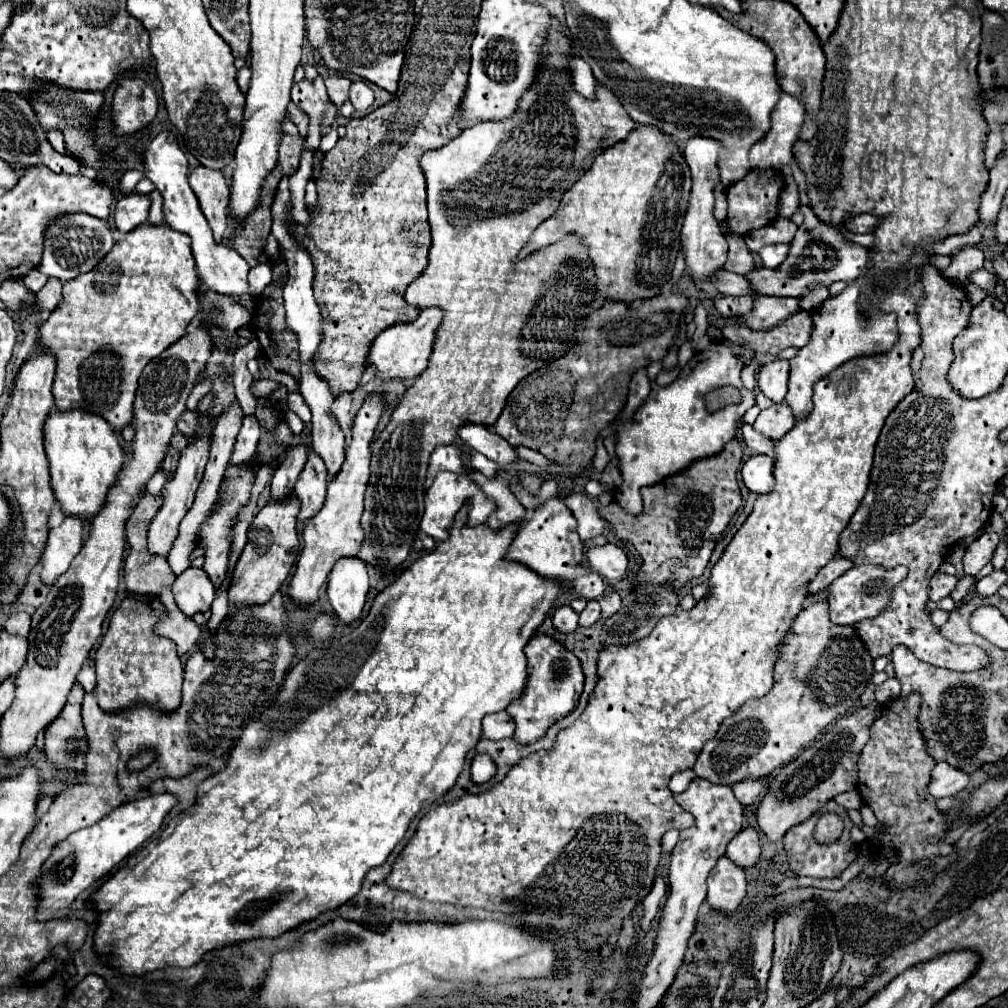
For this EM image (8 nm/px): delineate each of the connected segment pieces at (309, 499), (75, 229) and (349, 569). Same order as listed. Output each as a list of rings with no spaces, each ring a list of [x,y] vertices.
[[[311,452],[295,484],[295,494],[301,500],[301,510],[297,516],[301,522],[305,522],[307,518],[315,516],[321,510],[325,490],[327,490],[327,480],[329,480],[329,474],[327,474],[325,462],[315,452]]]
[[[71,214],[71,216],[65,216],[63,220],[59,220],[55,224],[65,228],[65,232],[49,232],[47,234],[43,260],[39,264],[39,270],[43,270],[43,274],[55,276],[63,282],[93,270],[99,264],[99,260],[115,244],[115,238],[111,234],[107,220],[99,220],[99,218],[93,218],[89,214]]]
[[[341,558],[331,574],[329,574],[329,600],[333,606],[333,612],[343,622],[353,622],[361,616],[365,596],[369,592],[369,576],[367,576],[367,564],[357,558]]]

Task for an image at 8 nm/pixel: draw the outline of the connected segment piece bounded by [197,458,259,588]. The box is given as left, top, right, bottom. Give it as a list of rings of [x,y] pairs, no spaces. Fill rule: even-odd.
[[[251,458],[249,462],[243,464],[229,464],[227,472],[225,472],[225,480],[221,484],[219,490],[219,500],[215,510],[207,516],[207,520],[201,524],[201,532],[197,538],[197,546],[205,550],[205,564],[203,570],[209,574],[211,582],[215,584],[215,588],[221,586],[221,582],[225,580],[227,574],[227,562],[229,562],[229,552],[231,552],[231,532],[233,526],[237,524],[237,514],[239,510],[249,502],[251,498],[251,490],[255,484],[255,474],[257,474],[257,462],[255,458]]]

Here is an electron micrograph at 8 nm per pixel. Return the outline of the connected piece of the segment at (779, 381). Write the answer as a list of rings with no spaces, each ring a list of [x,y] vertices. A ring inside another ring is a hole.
[[[773,360],[759,370],[757,386],[773,402],[783,402],[787,394],[787,382],[789,382],[789,360]]]

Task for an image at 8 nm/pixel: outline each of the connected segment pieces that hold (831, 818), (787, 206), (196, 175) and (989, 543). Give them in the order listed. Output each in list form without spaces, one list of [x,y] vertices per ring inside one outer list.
[[[823,814],[815,826],[815,838],[819,842],[835,842],[841,836],[844,826],[839,816]]]
[[[789,176],[785,182],[785,188],[781,192],[781,200],[779,200],[779,214],[783,212],[785,218],[791,218],[791,214],[795,214],[799,210],[799,194],[797,194],[797,184],[795,180]]]
[[[205,166],[193,168],[189,174],[189,184],[201,204],[201,210],[213,230],[217,242],[227,233],[227,204],[229,204],[229,184],[221,170],[211,170]]]
[[[983,532],[977,540],[973,540],[967,546],[967,552],[963,556],[963,566],[965,566],[965,574],[969,576],[977,576],[979,570],[991,562],[995,550],[999,546],[999,534],[995,532]]]

